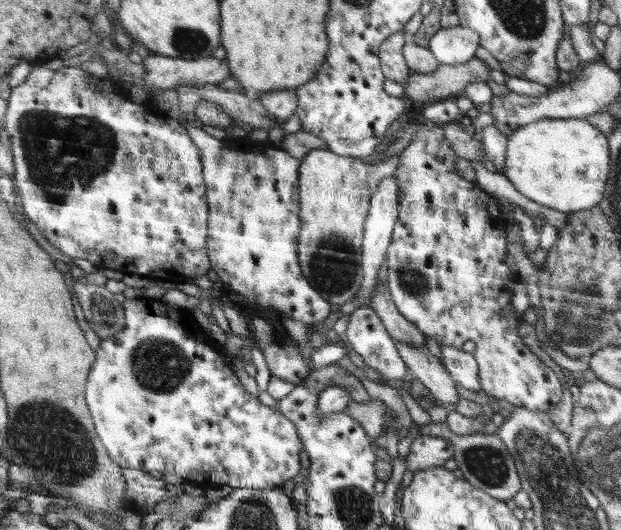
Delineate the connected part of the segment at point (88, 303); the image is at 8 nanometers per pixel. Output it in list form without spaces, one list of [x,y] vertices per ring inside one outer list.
[[[75,281],[73,292],[81,303],[85,320],[99,338],[111,338],[124,330],[125,308],[105,286]]]

